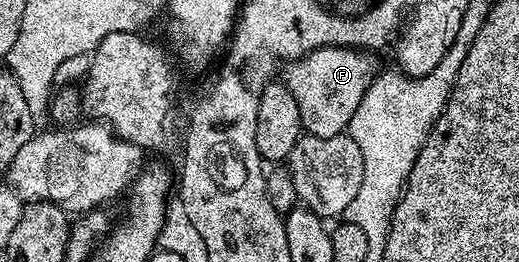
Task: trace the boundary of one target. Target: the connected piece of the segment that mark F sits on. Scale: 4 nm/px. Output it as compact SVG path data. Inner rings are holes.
M321 47L308 53L302 59L295 59L284 76L284 82L292 97L296 99L296 106L300 109L302 129L305 134L320 138L336 137L349 128L352 113L356 113L356 105L364 101L364 93L370 87L372 72L370 72L369 54L348 47Z

